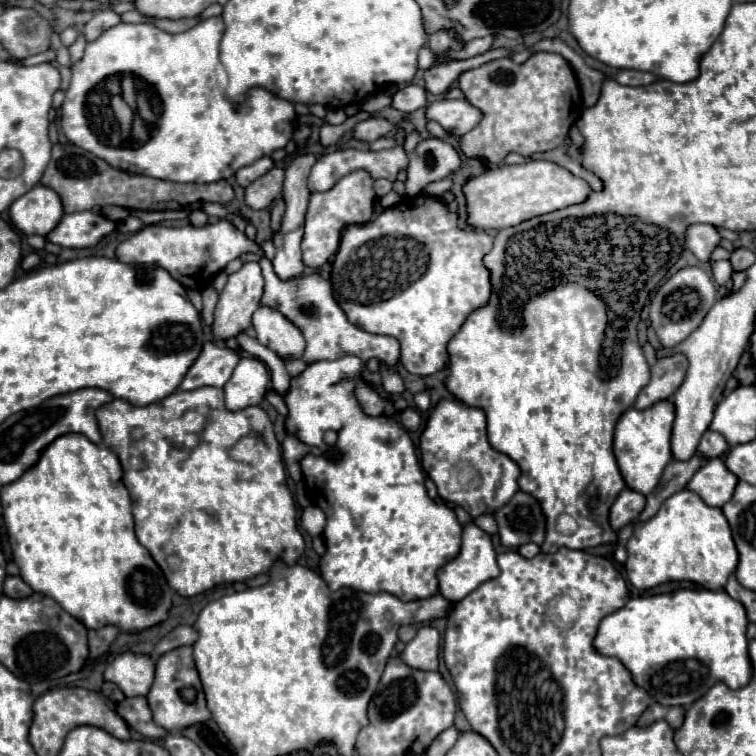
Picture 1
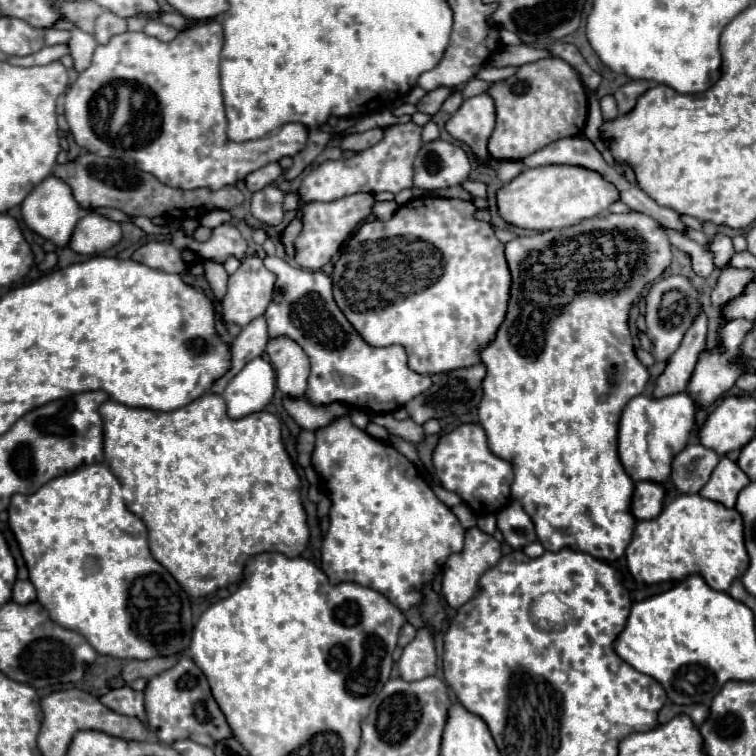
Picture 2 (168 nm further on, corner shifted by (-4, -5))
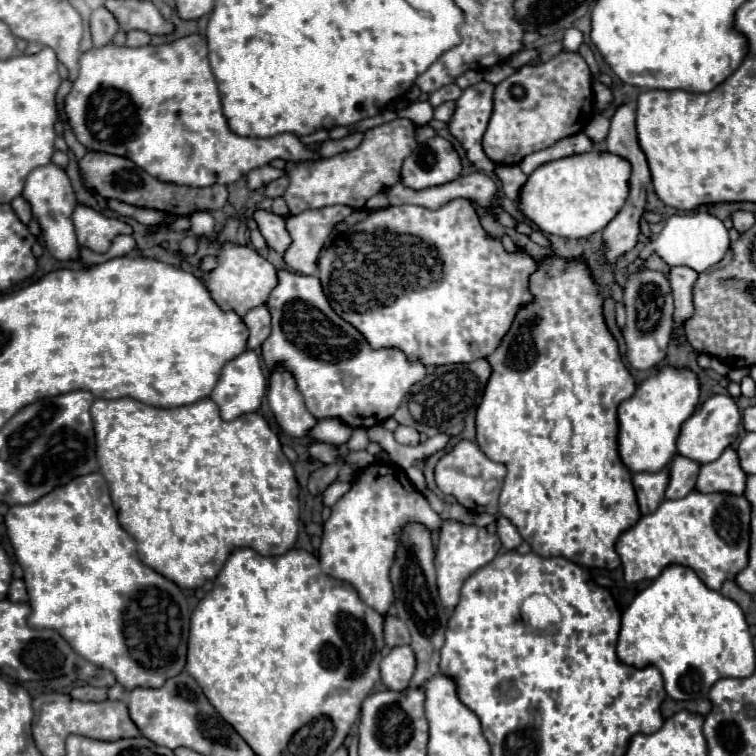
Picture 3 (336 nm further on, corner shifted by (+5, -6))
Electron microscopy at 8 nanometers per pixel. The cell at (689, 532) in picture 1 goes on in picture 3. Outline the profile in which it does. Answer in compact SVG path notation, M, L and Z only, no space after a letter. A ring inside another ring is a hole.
M692 490L680 500L664 500L656 512L642 516L618 542L616 552L622 560L624 580L654 580L670 564L692 568L712 590L720 590L724 580L734 580L748 564L750 504L744 496L702 494Z

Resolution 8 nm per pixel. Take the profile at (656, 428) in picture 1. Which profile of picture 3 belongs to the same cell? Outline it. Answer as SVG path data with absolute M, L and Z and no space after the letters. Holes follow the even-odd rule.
M666 366L646 378L630 396L618 406L618 452L630 472L660 472L676 454L676 438L682 422L694 412L700 388L698 378L690 370Z

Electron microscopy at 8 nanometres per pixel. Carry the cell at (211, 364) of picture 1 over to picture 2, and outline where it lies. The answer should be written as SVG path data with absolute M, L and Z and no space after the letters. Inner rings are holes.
M257 317L253 319L247 327L241 329L241 333L235 337L233 341L233 349L231 349L231 361L233 361L233 367L231 371L221 377L215 385L213 385L213 393L221 393L227 385L227 381L231 381L231 377L235 373L239 373L239 369L243 369L243 365L255 357L259 357L265 347L267 347L267 341L269 341L269 335L267 335L267 321L265 317Z

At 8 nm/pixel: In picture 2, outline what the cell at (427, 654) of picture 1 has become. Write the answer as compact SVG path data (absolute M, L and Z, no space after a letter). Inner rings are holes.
M427 627L419 629L417 637L403 649L397 667L403 681L419 681L423 677L435 675L437 653L435 653L433 633Z

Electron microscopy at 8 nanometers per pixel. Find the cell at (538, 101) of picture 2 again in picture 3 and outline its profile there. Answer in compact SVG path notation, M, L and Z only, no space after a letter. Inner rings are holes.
M560 52L548 62L522 66L494 88L494 110L484 134L484 152L496 164L518 164L524 156L554 146L560 138L582 132L592 114L592 82L586 62L572 52Z

